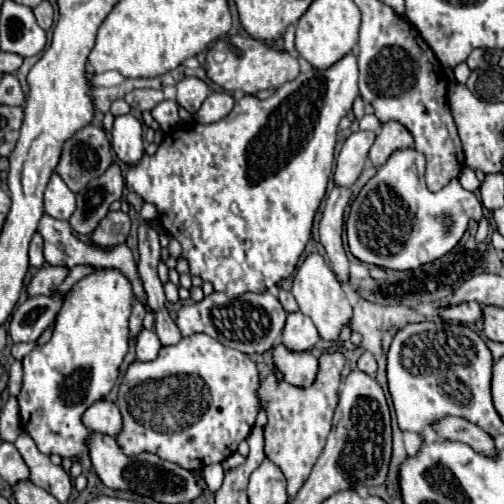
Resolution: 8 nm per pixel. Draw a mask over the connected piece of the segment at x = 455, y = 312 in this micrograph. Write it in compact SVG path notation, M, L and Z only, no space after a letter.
M466 302L460 306L438 306L438 314L444 320L452 320L452 322L460 322L460 324L468 324L474 326L478 320L482 320L482 308L476 302Z

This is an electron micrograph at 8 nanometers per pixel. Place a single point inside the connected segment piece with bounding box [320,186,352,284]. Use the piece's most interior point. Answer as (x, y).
(332, 222)

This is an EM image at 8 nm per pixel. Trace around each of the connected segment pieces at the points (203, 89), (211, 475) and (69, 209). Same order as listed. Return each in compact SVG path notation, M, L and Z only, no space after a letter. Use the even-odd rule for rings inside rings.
M184 78L176 84L178 104L188 112L196 114L208 96L208 86L200 78Z
M212 464L212 466L204 468L204 470L202 470L202 476L204 476L204 480L206 480L206 486L208 486L212 492L216 492L216 490L220 488L220 484L222 484L222 478L224 478L222 464Z
M52 174L44 192L44 210L46 214L58 220L68 220L76 210L74 192L64 184L64 180L58 174Z

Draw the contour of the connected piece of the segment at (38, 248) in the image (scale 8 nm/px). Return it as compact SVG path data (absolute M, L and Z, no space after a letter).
M36 232L32 242L30 242L30 266L40 268L44 264L44 254L42 254L42 236Z

